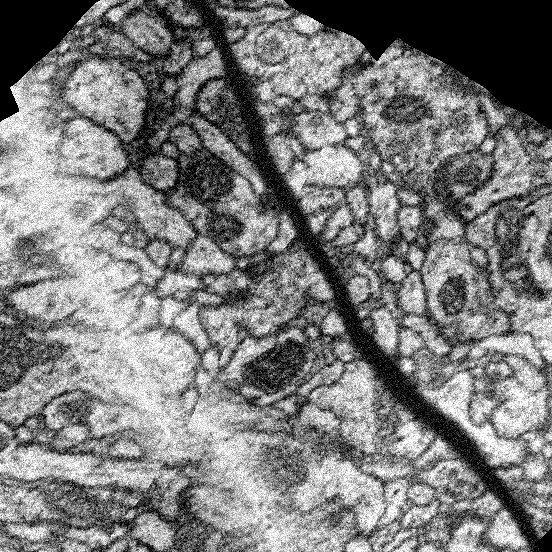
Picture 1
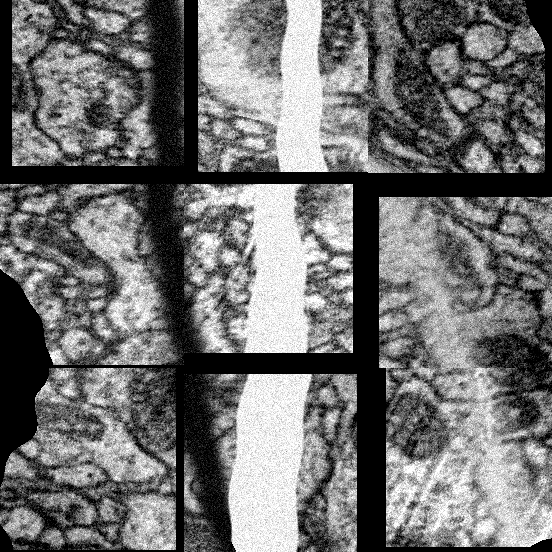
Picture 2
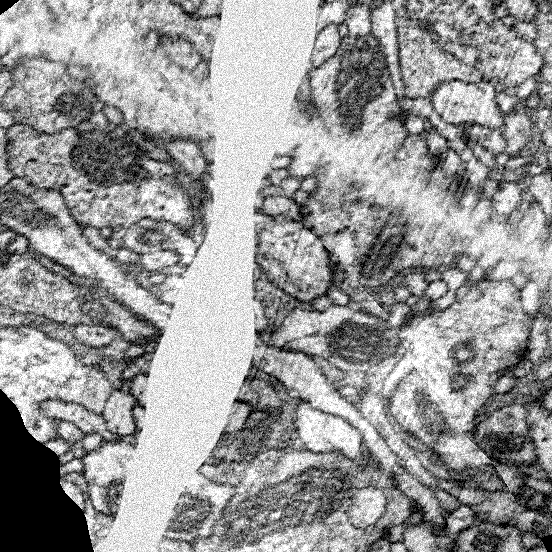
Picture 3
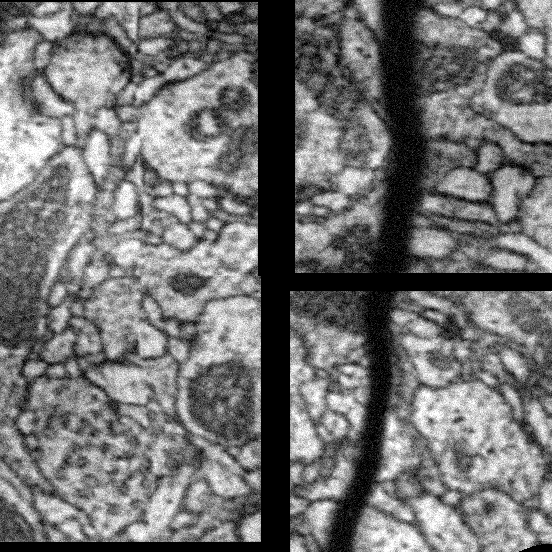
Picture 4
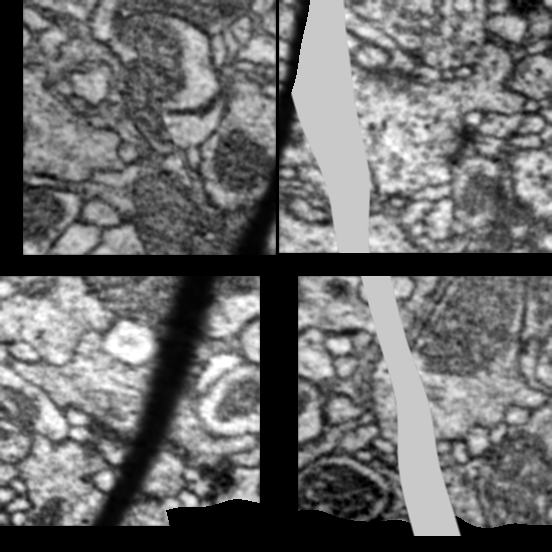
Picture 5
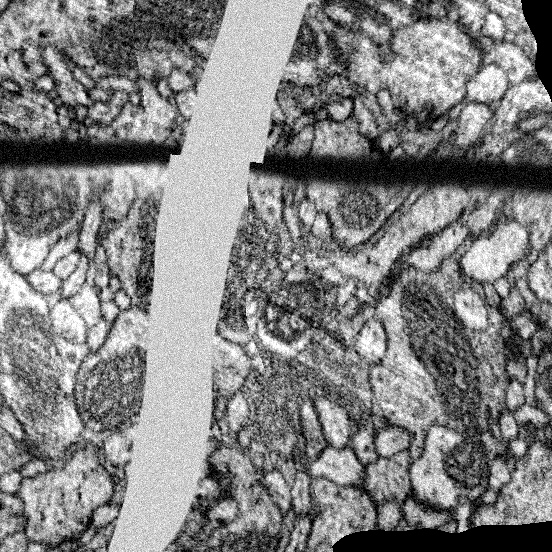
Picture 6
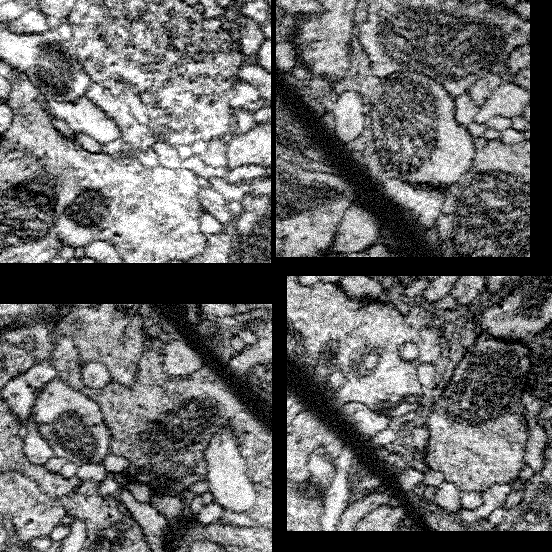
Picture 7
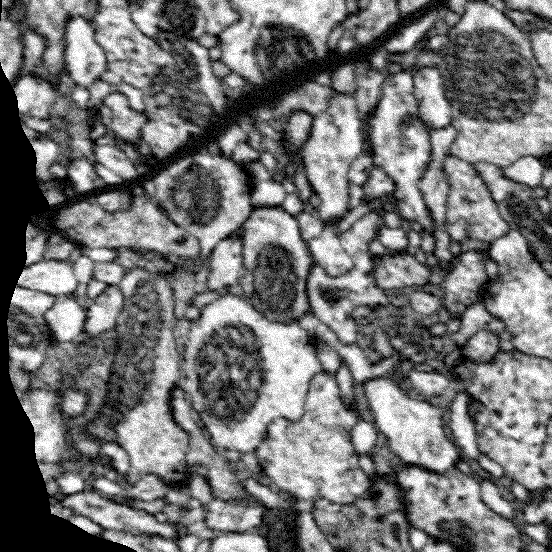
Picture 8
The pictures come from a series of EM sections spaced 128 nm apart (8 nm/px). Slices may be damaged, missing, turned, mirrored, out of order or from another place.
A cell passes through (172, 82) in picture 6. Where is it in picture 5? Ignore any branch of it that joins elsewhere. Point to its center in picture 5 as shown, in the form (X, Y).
(438, 223)

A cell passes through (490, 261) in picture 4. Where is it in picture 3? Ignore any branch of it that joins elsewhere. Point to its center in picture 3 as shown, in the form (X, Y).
(95, 336)

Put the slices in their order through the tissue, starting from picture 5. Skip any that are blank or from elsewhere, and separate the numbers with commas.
5, 7, 6, 4, 3, 1, 2, 8

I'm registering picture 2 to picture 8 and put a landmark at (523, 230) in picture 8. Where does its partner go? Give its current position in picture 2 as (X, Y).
(116, 266)

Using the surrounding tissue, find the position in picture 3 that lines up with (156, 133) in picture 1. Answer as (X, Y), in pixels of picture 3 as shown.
(343, 22)

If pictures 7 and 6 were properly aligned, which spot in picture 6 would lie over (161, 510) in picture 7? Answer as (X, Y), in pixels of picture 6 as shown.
(515, 343)

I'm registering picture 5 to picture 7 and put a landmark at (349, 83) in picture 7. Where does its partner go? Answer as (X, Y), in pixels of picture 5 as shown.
(92, 75)

